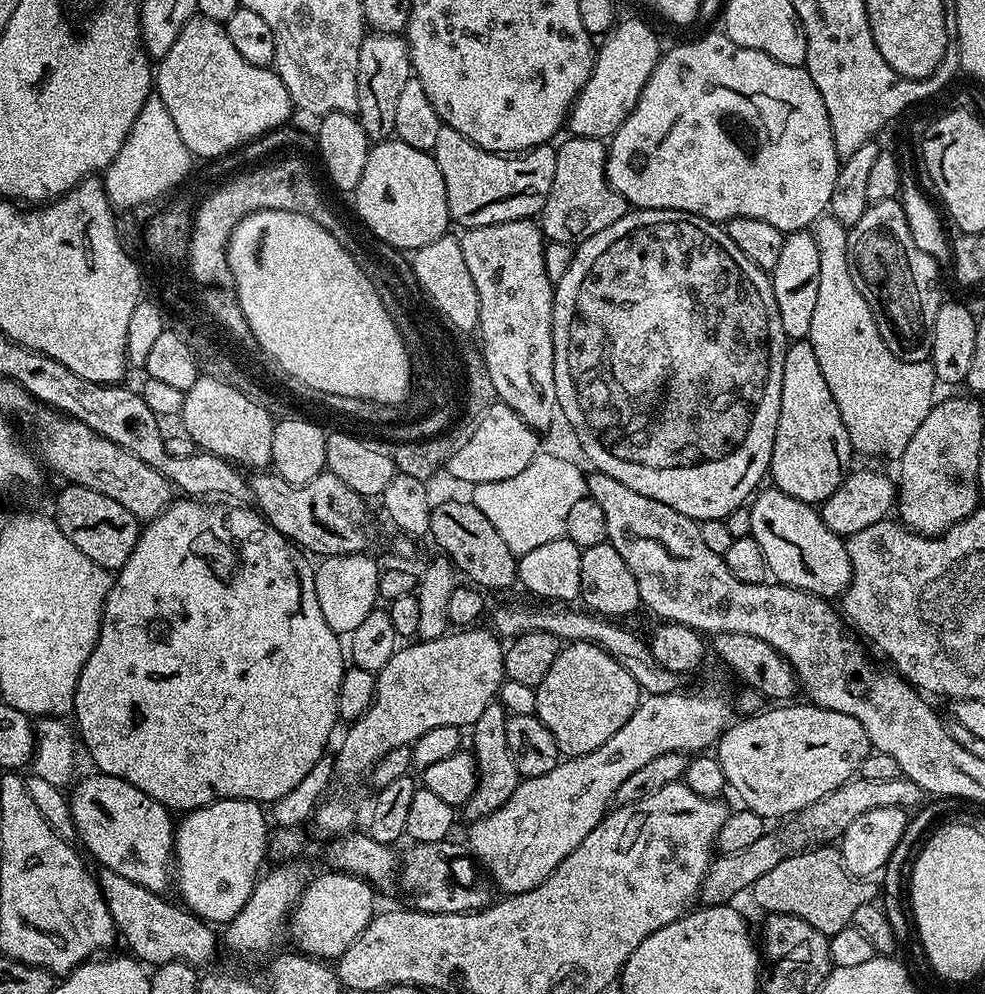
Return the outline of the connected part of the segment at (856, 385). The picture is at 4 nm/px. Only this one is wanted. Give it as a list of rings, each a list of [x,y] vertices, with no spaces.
[[[838,231],[838,236],[816,239],[818,303],[814,305],[814,318],[810,318],[807,342],[814,346],[822,378],[826,378],[830,394],[834,394],[834,402],[838,402],[838,414],[842,414],[853,453],[899,458],[937,399],[936,371],[928,360],[902,362],[902,358],[890,354],[882,334],[878,334],[866,298],[862,298],[854,278],[850,278],[849,231]]]

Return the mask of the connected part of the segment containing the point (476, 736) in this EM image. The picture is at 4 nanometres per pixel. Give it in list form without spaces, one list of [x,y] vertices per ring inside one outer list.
[[[493,702],[482,710],[482,715],[478,717],[478,722],[470,725],[472,732],[472,745],[470,751],[476,761],[476,788],[470,794],[467,804],[463,805],[462,812],[468,815],[469,821],[481,820],[483,816],[489,816],[494,810],[498,810],[514,794],[516,787],[520,785],[522,779],[518,766],[510,754],[510,746],[506,746],[506,722],[508,721],[508,712],[499,702]]]

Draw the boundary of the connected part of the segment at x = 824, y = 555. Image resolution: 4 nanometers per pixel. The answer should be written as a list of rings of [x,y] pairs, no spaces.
[[[775,486],[766,488],[755,493],[749,512],[751,536],[762,546],[771,579],[788,588],[811,592],[813,596],[843,597],[852,580],[847,543],[829,530],[813,505],[790,498],[790,494]]]

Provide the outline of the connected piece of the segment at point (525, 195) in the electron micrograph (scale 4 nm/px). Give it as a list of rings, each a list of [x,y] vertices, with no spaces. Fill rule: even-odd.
[[[441,126],[431,153],[438,162],[438,170],[442,170],[442,182],[446,182],[446,202],[451,223],[461,224],[464,230],[539,217],[554,182],[556,148],[551,143],[540,144],[530,152],[519,154],[487,152],[458,134],[458,130]]]

